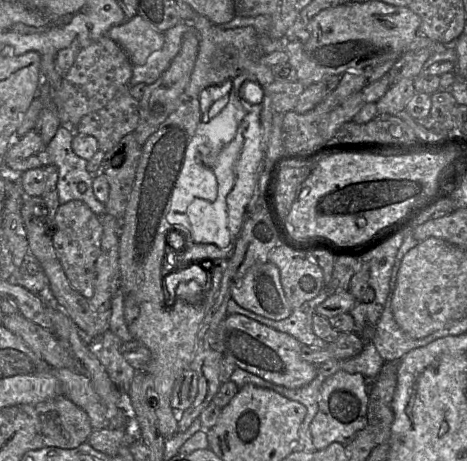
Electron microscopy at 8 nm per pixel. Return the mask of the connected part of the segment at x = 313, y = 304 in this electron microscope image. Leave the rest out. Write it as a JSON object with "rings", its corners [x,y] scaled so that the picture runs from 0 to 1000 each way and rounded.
{"rings":[[[694,618],[681,642],[653,655],[640,668],[627,670],[623,683],[602,696],[587,696],[535,677],[514,666],[499,649],[490,651],[486,672],[488,681],[522,683],[587,716],[615,722],[664,755],[696,757],[704,744],[696,742],[672,722],[670,688],[677,681],[679,666],[711,636],[715,636],[715,629],[707,629],[702,620]]]}

